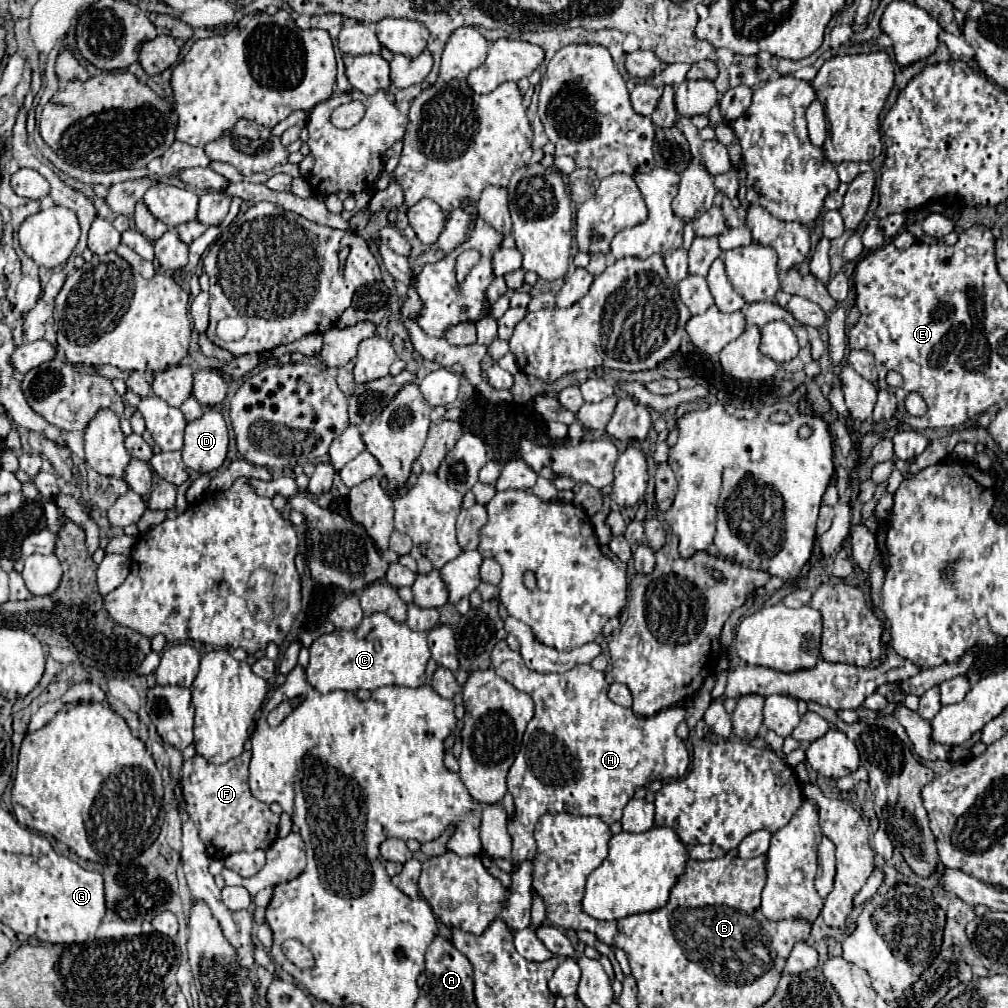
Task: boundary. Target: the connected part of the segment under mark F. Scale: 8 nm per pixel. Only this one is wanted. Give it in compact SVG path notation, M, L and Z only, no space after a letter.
M243 751L239 757L223 765L207 763L201 755L183 761L181 789L187 815L195 823L211 859L225 859L227 855L237 851L267 849L277 839L279 815L275 815L267 803L257 801L249 791L249 759L251 753Z

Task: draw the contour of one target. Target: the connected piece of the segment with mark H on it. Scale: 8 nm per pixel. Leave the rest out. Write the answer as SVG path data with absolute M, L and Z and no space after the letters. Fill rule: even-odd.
M499 641L491 653L491 665L519 691L525 691L535 701L535 717L529 721L519 755L507 775L507 791L515 799L515 819L507 825L513 839L513 861L533 859L533 827L543 813L567 811L573 815L597 815L607 825L623 817L623 807L633 799L637 787L645 787L657 779L673 779L687 773L689 751L677 737L677 725L689 717L685 707L669 707L651 717L639 717L631 709L615 705L607 697L605 673L589 665L575 665L565 673L537 673L527 669L519 651L511 651L505 641ZM551 739L557 747L551 749Z

